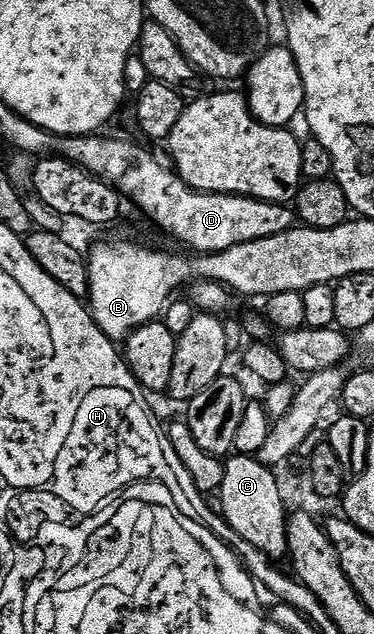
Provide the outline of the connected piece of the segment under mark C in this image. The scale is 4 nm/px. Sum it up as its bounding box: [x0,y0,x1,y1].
[220,455,288,559]

